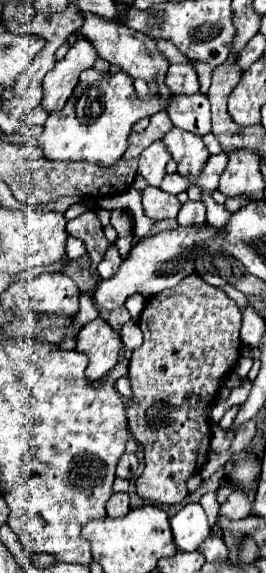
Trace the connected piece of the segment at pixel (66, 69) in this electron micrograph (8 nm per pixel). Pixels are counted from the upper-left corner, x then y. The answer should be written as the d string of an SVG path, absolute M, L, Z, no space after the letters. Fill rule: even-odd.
M81 30L75 32L75 38L77 40L69 46L69 52L65 54L65 58L57 62L55 68L43 78L43 102L41 104L49 112L61 110L61 106L65 106L69 94L79 82L79 74L91 68L99 58L97 50L81 34Z

